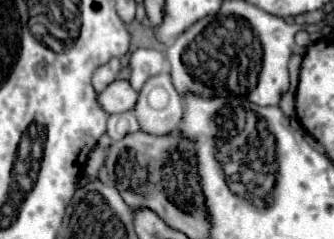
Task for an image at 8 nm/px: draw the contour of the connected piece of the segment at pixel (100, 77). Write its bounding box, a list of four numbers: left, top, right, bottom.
[93,59,121,93]

